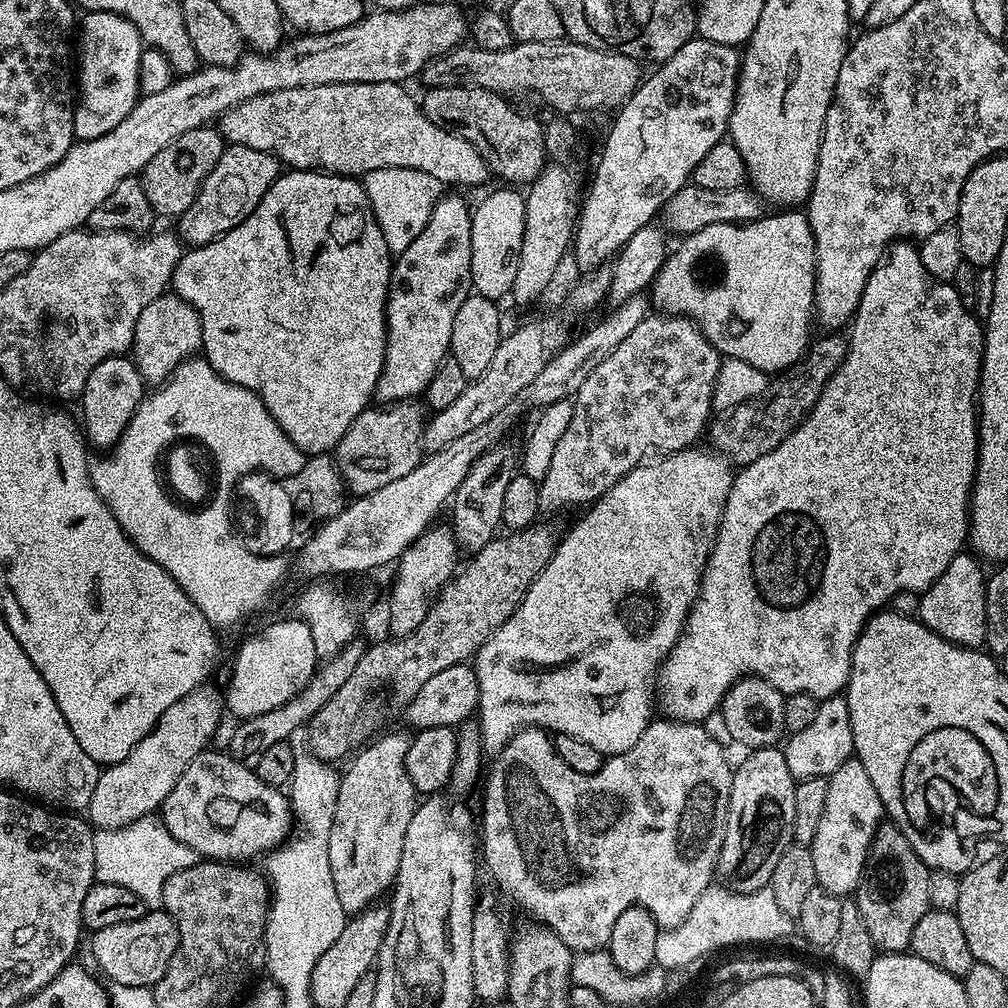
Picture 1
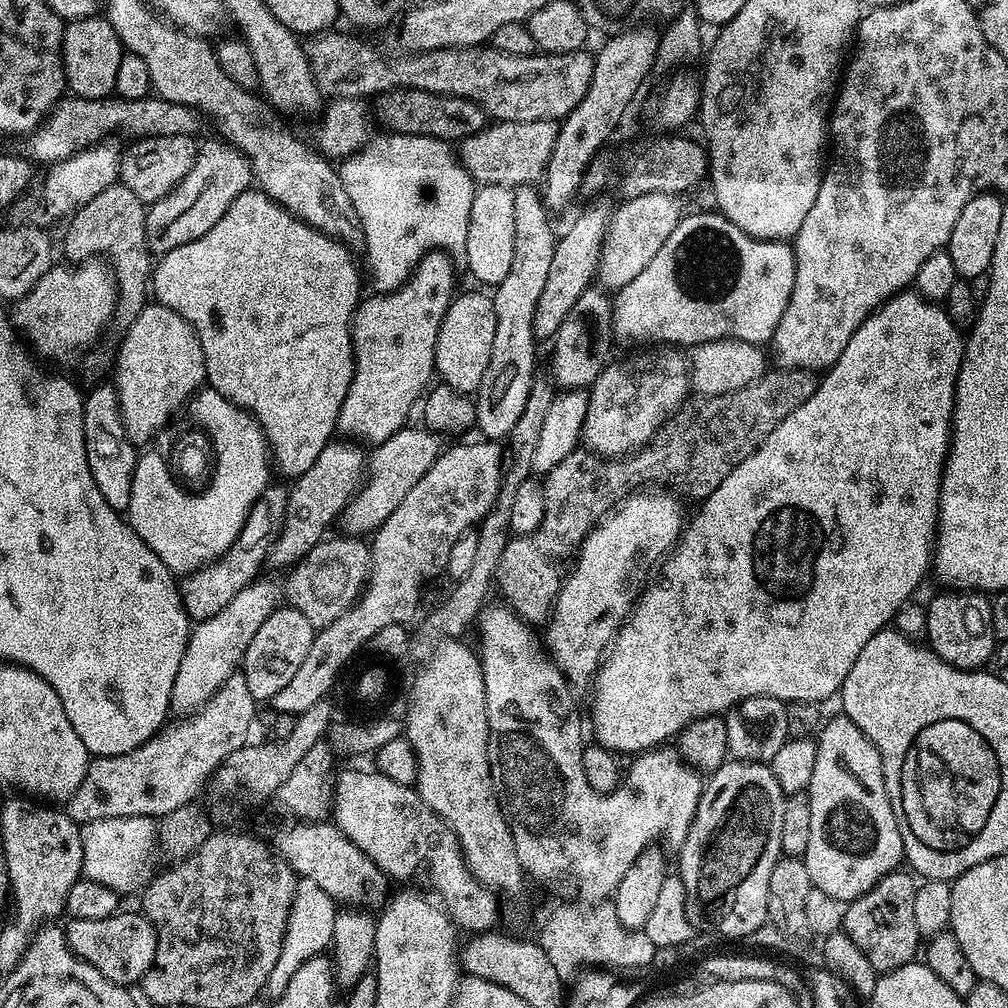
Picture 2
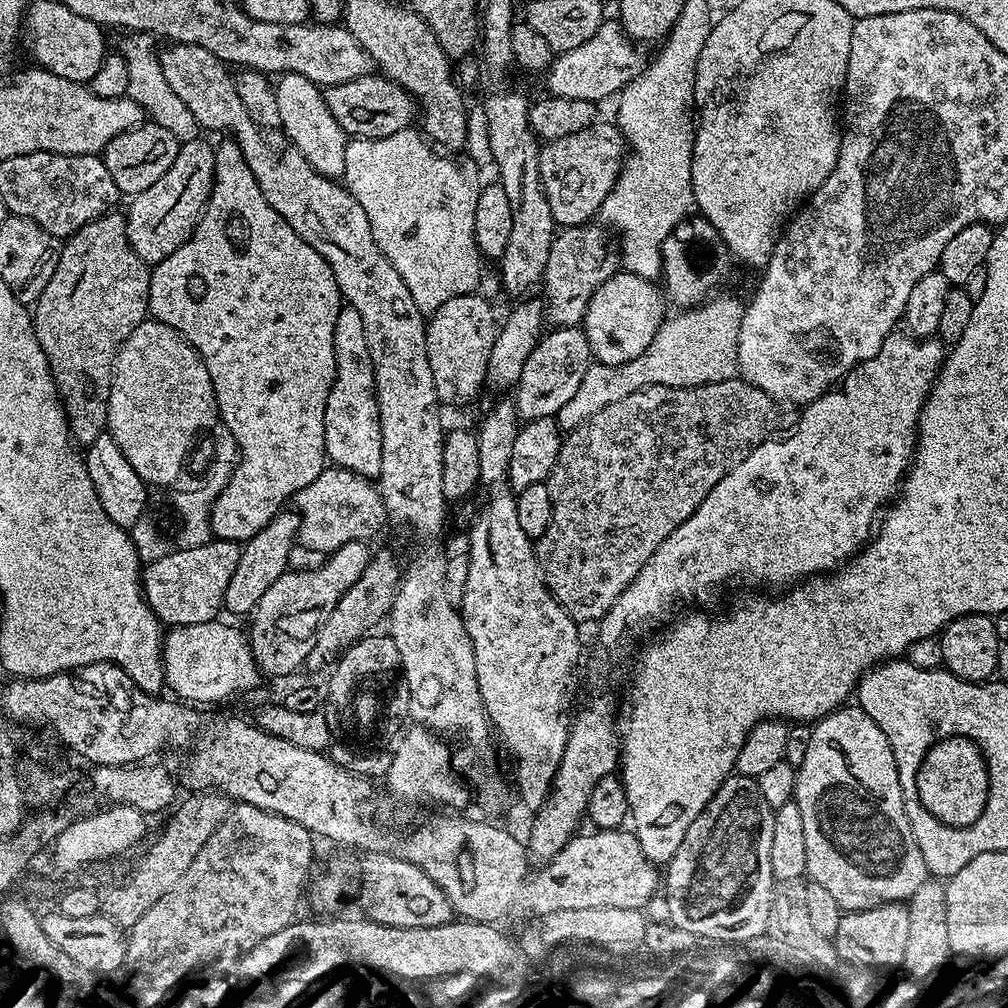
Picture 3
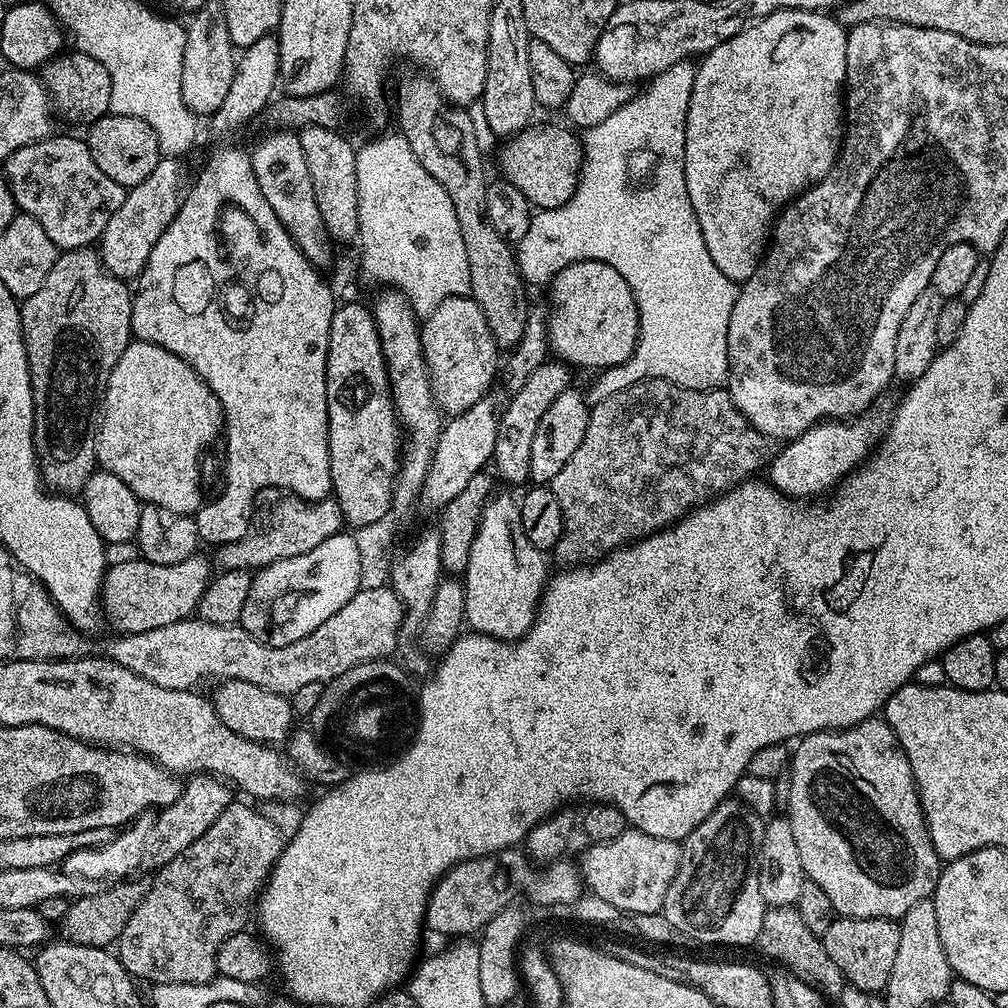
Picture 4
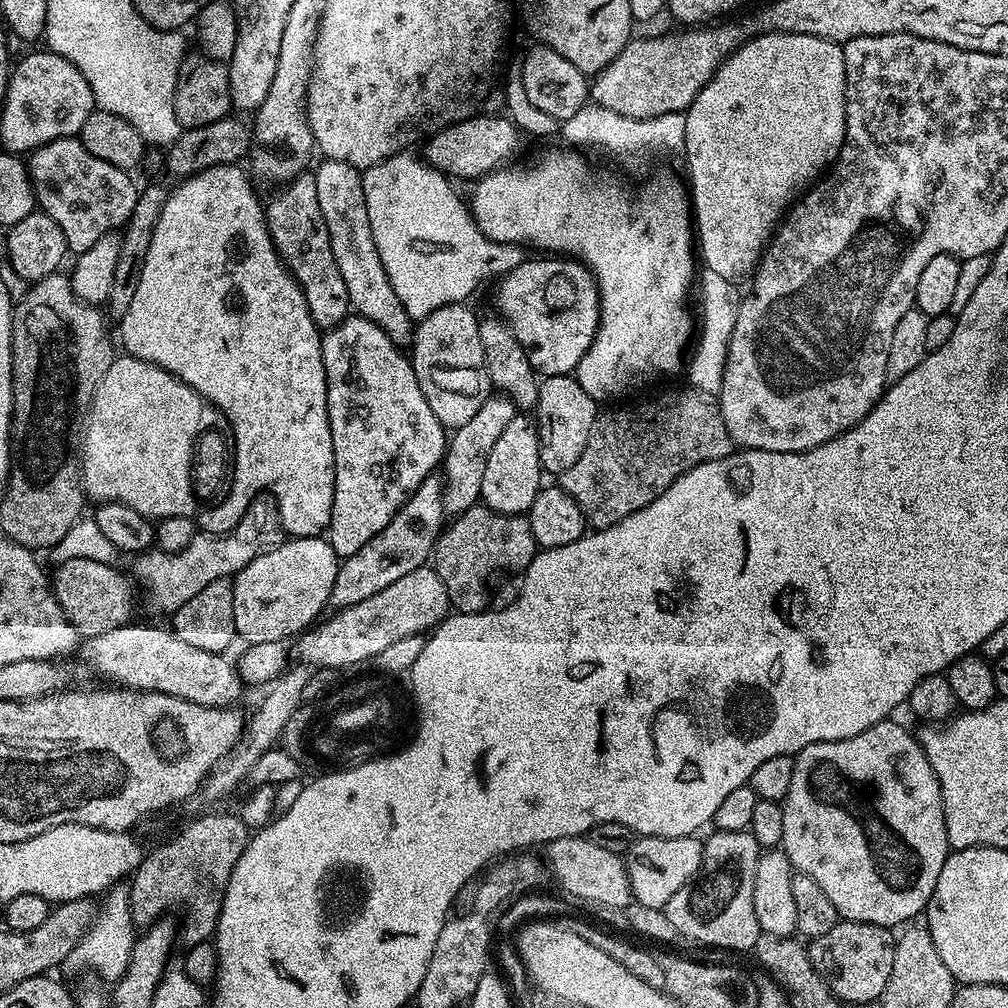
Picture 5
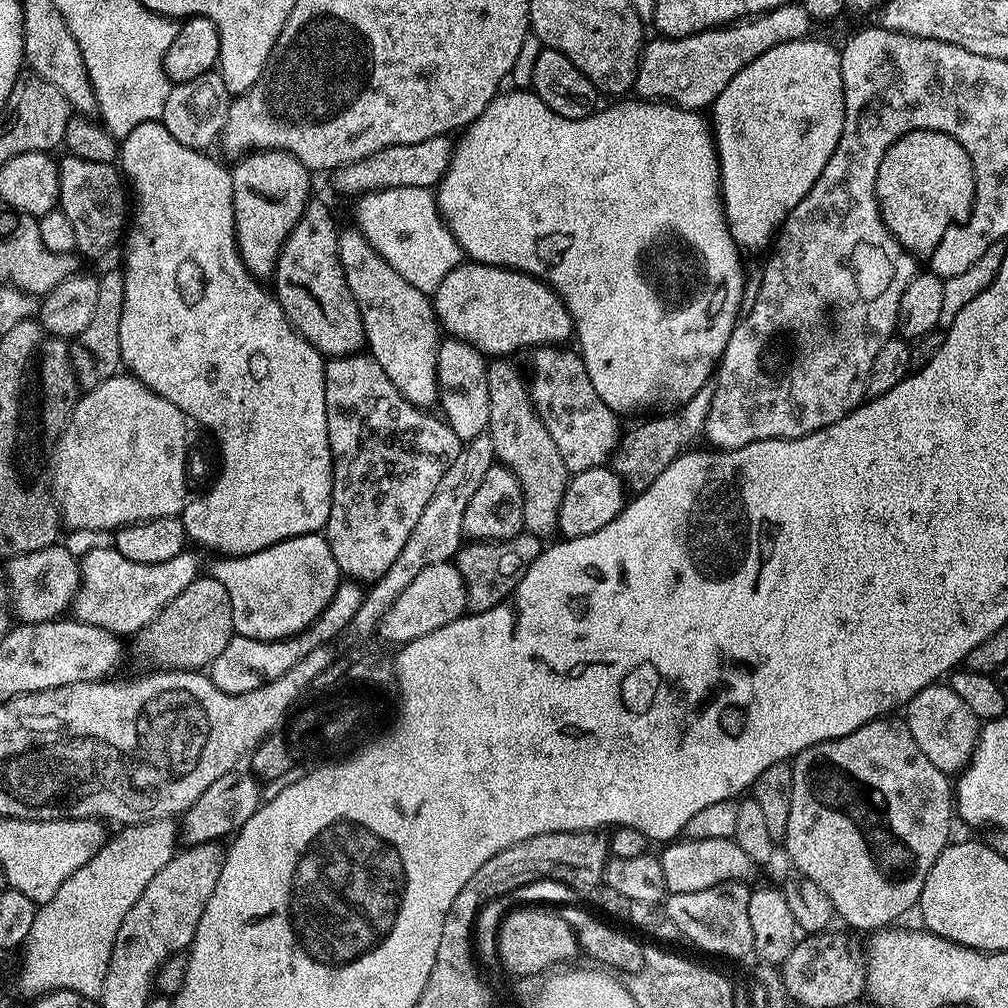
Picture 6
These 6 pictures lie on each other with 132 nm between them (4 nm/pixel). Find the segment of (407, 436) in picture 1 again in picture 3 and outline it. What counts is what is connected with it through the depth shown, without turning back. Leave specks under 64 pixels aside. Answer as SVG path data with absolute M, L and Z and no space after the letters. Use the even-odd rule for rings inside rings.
M281 510L265 528L258 530L248 540L243 541L238 566L234 566L234 574L226 585L223 611L233 612L236 616L247 617L256 611L258 598L274 584L283 572L289 571L288 559L292 556L292 544L297 543L296 535L300 529L300 517L295 511Z

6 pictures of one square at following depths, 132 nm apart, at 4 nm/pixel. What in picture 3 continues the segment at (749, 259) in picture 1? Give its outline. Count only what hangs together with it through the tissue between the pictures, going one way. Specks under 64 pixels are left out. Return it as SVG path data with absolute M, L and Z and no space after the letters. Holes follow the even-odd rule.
M703 218L683 220L666 238L662 246L662 285L668 291L668 296L680 310L695 308L713 295L712 292L728 276L728 271L734 265L734 257L729 252L726 242ZM617 270L590 298L588 309L582 321L590 350L597 365L617 368L634 362L654 342L660 325L666 319L664 300L660 297L657 285L643 280L638 274Z

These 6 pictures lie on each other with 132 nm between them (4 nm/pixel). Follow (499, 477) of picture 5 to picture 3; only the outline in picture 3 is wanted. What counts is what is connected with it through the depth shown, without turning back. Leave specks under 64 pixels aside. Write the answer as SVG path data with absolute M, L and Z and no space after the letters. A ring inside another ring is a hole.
M583 327L552 328L540 337L534 354L530 354L530 358L526 358L526 366L522 366L522 378L514 389L516 415L524 422L547 416L555 417L562 406L574 398L582 378L586 378L586 370L593 366L594 357Z

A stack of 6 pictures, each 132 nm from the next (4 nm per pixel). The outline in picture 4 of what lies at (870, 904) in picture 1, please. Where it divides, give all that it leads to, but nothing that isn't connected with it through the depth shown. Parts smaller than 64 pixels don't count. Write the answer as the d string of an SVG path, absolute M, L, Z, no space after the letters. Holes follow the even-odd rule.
M840 916L832 923L830 930L826 930L822 939L826 954L834 958L838 970L842 970L845 981L851 987L880 994L887 989L890 970L894 967L894 958L898 955L899 937L900 926L895 920Z

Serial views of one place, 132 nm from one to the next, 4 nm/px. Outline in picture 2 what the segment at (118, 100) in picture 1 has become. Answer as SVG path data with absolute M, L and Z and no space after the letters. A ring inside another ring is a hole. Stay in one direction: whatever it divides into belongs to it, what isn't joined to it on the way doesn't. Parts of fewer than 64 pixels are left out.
M83 16L80 20L67 21L62 38L67 91L73 96L81 96L87 100L109 99L115 93L118 70L125 51L108 19Z

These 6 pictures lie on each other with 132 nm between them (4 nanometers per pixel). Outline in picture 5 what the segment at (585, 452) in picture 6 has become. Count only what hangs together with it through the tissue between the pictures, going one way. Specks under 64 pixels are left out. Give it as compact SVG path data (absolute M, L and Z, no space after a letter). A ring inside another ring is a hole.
M575 375L546 376L540 380L540 397L534 409L538 417L540 433L540 467L545 473L559 474L570 470L582 450L586 450L586 442L590 438L592 428L598 415L597 401L582 390ZM540 415L540 420L539 416Z

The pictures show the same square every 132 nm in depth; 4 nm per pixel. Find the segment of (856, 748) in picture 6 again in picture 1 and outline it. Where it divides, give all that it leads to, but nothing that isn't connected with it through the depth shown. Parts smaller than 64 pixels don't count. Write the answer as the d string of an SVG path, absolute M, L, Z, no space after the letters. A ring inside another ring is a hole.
M860 760L845 761L832 776L827 777L827 782L826 804L822 806L818 834L814 834L810 847L817 885L844 898L855 893L856 885L864 875L872 840L886 813L884 803L878 798L878 790L874 790L874 782L870 782L870 774L866 774L866 766L862 766Z

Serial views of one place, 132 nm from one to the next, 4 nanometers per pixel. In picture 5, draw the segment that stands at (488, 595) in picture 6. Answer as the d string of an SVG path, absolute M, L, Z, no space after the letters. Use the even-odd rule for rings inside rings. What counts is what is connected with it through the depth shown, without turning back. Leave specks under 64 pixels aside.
M479 502L441 531L434 549L434 567L438 578L442 578L442 586L446 586L449 605L457 613L482 612L489 607L488 583L492 576L499 572L523 573L537 551L527 515L503 516Z

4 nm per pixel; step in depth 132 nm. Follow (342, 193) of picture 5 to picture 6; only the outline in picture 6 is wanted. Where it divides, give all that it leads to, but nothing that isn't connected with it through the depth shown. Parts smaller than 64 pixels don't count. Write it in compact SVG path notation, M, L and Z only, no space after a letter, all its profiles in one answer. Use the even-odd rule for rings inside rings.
M341 227L339 234L338 250L342 270L346 274L346 286L354 302L360 307L360 317L364 323L362 335L368 339L367 351L378 362L378 366L382 366L386 378L394 382L400 395L405 396L417 408L431 409L440 395L440 387L436 384L436 352L440 349L442 339L440 321L436 318L436 309L433 308L431 299L426 295L425 289L415 288L410 282L406 282L406 278L402 278L402 274L398 274L398 270L394 270L394 266L390 266L390 262L386 262L386 258L382 258L382 254L378 254L374 246L370 246L358 227Z

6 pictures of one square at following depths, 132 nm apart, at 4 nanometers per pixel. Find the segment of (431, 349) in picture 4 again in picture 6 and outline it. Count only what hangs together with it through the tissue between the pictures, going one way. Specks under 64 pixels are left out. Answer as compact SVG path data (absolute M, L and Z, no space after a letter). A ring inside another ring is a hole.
M441 339L440 349L436 352L436 384L440 387L438 408L461 442L477 439L488 431L490 400L486 386L487 369L482 353L471 348L465 340Z

